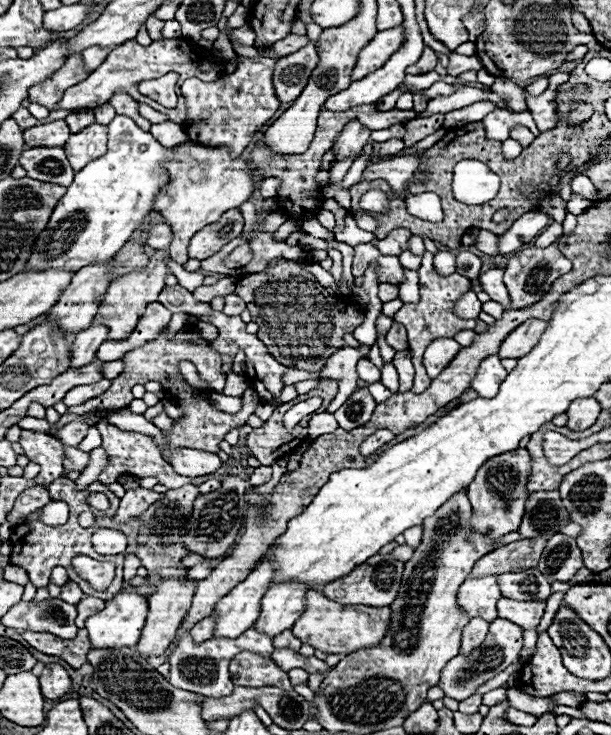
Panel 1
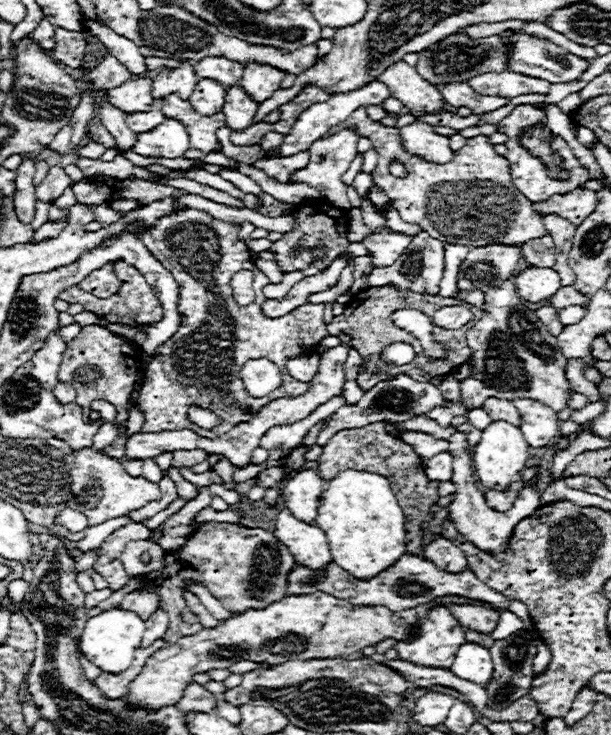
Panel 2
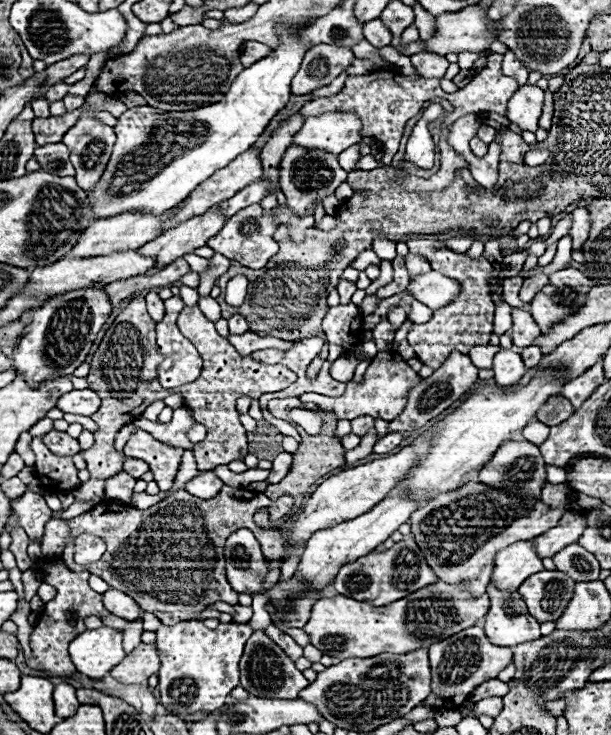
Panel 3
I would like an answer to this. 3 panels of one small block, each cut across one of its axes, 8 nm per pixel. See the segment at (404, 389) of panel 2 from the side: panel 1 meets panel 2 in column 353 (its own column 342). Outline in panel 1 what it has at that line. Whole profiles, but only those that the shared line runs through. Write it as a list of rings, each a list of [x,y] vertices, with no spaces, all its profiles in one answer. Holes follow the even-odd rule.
[[[358,390],[334,414],[336,414],[336,420],[338,420],[340,428],[354,430],[358,426],[364,426],[370,420],[374,408],[376,408],[376,402],[372,400],[370,392]]]

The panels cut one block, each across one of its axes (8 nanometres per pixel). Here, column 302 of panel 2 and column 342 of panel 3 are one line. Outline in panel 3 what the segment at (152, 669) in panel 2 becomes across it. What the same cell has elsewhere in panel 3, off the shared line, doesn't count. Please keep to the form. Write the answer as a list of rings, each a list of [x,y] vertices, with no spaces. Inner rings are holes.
[[[436,582],[434,586],[426,586],[426,590],[418,590],[418,594],[410,594],[398,602],[392,602],[388,606],[372,606],[368,602],[358,602],[354,598],[336,594],[332,598],[320,598],[310,612],[310,620],[304,626],[304,632],[310,636],[310,644],[322,650],[326,656],[334,656],[340,660],[346,658],[370,658],[382,652],[390,654],[406,654],[410,650],[430,646],[438,638],[448,638],[450,634],[456,634],[458,630],[466,630],[478,620],[482,620],[488,614],[490,600],[488,594],[482,594],[480,598],[472,598],[468,592],[460,588],[452,588],[446,582]]]

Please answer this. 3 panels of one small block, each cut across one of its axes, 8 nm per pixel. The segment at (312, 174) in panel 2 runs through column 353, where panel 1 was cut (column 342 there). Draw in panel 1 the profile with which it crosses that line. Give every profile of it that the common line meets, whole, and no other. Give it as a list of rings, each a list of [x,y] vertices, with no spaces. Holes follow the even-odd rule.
[[[358,120],[350,122],[334,140],[332,150],[336,152],[336,160],[344,160],[362,152],[364,144],[370,138],[370,130],[364,128]]]

